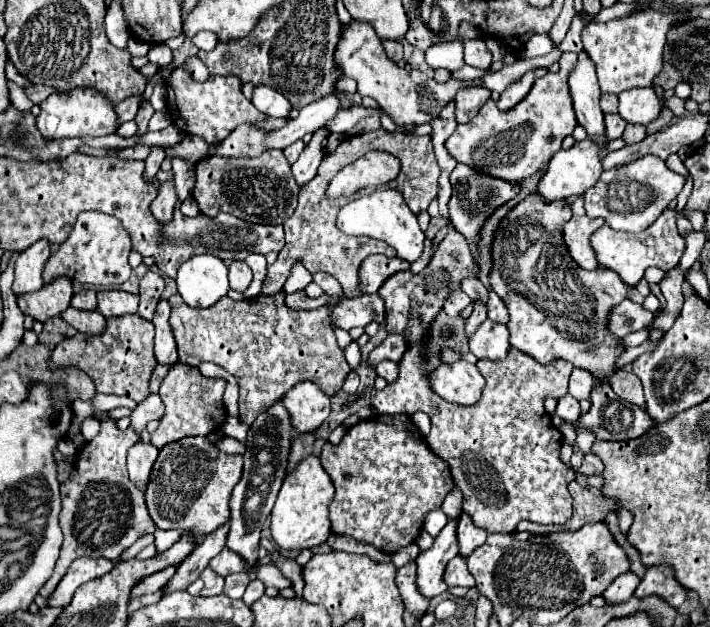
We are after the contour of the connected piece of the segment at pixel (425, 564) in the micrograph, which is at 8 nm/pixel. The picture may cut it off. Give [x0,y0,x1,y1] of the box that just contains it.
[416,519,458,597]

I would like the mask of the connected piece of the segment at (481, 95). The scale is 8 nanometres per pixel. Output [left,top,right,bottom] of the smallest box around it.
[454,87,490,123]

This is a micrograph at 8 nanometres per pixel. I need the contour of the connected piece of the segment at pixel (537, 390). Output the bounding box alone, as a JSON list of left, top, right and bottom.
[370,227,576,533]

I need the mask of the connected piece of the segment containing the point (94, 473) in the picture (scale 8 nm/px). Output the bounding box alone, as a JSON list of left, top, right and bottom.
[40,419,156,597]

